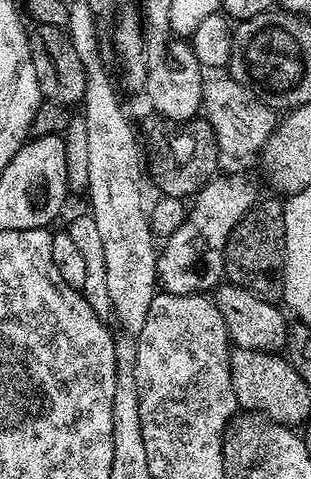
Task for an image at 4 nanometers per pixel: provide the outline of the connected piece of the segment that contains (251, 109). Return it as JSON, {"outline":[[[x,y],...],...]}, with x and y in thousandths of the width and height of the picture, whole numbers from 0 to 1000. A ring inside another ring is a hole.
{"outline":[[[701,157],[691,169],[666,167],[650,180],[650,225],[659,253],[691,278],[704,322],[740,328],[804,328],[852,307],[900,251],[897,238],[810,188],[759,173],[733,157]]]}

